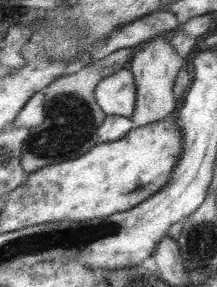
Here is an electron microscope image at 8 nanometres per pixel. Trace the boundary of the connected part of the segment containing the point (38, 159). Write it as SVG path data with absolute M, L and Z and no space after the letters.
M121 48L111 52L81 67L75 73L57 77L43 89L43 121L37 127L30 128L28 138L22 145L20 164L25 177L37 168L79 158L100 143L96 131L101 126L105 114L97 106L94 98L95 86L103 77L127 67L135 49Z

